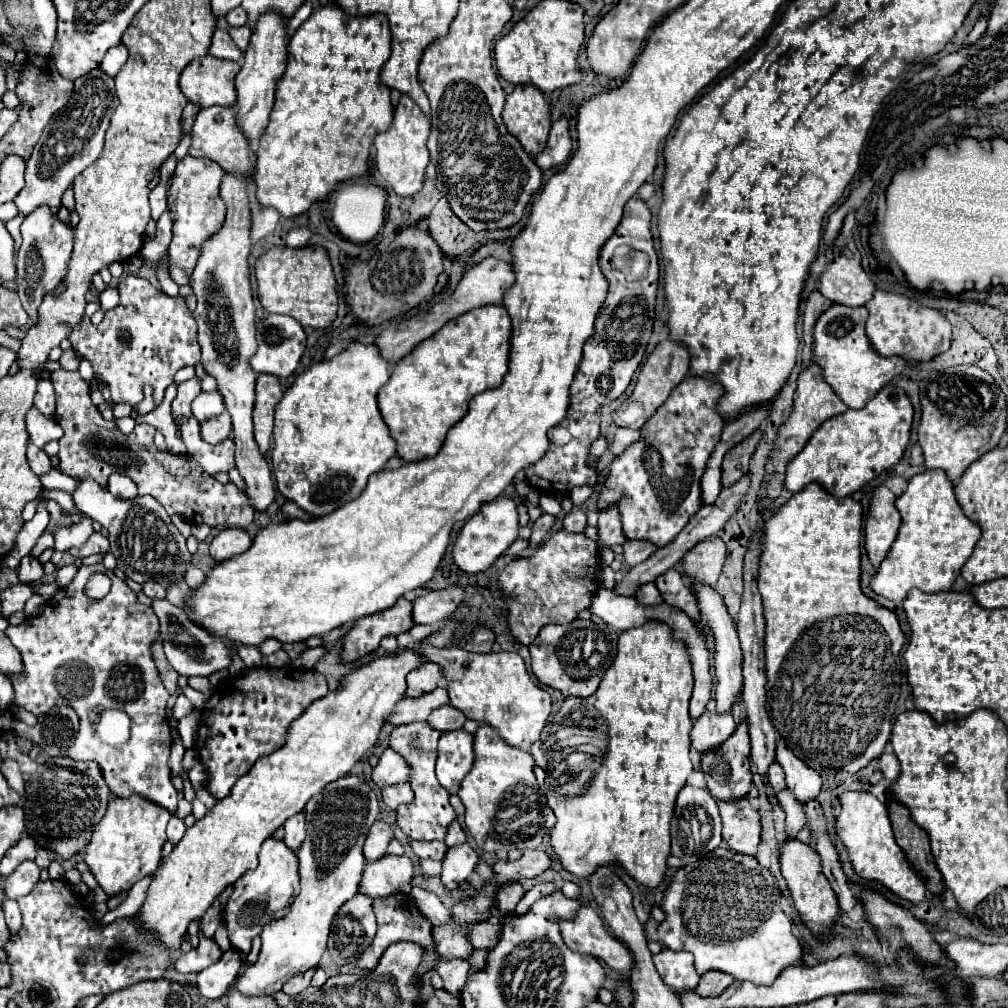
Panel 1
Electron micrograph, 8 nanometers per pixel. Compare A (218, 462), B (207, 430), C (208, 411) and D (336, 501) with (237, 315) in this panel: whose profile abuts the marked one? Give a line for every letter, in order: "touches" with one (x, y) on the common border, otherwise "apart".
A: touches (234, 451)
B: touches (231, 421)
C: touches (222, 399)
D: touches (272, 475)

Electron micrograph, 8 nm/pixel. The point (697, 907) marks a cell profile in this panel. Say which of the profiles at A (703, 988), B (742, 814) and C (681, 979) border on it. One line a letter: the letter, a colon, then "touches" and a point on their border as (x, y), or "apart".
A: touches (719, 971)
B: touches (737, 852)
C: touches (687, 951)

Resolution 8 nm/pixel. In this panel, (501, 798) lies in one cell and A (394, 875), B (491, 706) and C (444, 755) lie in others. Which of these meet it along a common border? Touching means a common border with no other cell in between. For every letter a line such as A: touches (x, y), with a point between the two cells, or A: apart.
A: apart
B: touches (502, 737)
C: touches (471, 766)

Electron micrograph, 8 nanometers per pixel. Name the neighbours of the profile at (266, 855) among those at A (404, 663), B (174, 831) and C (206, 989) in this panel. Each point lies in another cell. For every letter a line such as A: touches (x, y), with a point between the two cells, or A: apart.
A: touches (257, 859)
B: apart
C: touches (237, 951)

